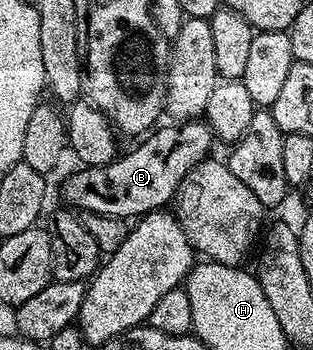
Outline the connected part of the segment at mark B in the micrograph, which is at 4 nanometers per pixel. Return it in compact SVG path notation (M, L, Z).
M182 121L174 126L178 127L159 126L157 129L151 130L139 142L143 143L135 151L130 151L127 155L119 154L110 163L106 163L102 167L83 166L78 169L82 171L68 176L62 183L62 199L66 202L63 204L67 208L77 209L82 213L91 211L127 221L150 214L151 211L165 208L168 205L166 203L168 201L170 203L179 194L179 188L190 171L211 154L209 153L210 146L215 146L216 143L214 132L206 126L205 122Z

